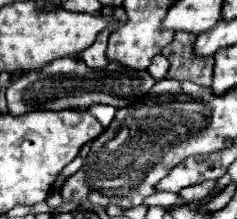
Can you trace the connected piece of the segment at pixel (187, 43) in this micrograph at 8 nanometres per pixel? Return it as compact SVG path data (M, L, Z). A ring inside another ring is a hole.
M178 31L174 41L162 49L162 55L170 61L168 79L176 81L192 81L204 87L212 87L212 67L214 57L200 57L194 53L192 45L196 43L196 35L188 31Z

